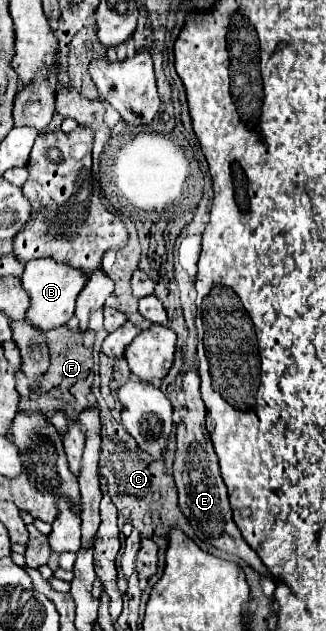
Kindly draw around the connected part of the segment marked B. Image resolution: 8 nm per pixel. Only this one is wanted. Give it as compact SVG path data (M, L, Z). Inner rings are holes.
M43 258L43 260L29 260L25 264L25 272L21 276L21 284L29 294L29 310L27 310L27 324L31 324L33 328L41 330L41 332L49 332L55 330L59 326L65 326L69 322L69 318L73 316L75 310L75 298L81 292L81 288L85 286L87 276L67 264L57 264L51 258Z

